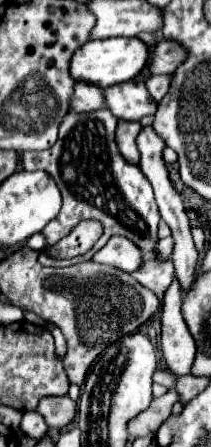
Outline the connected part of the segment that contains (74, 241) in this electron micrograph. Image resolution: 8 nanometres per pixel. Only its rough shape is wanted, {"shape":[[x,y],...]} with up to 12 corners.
{"shape":[[81,221],[65,239],[43,251],[57,259],[87,253],[103,225]]}

